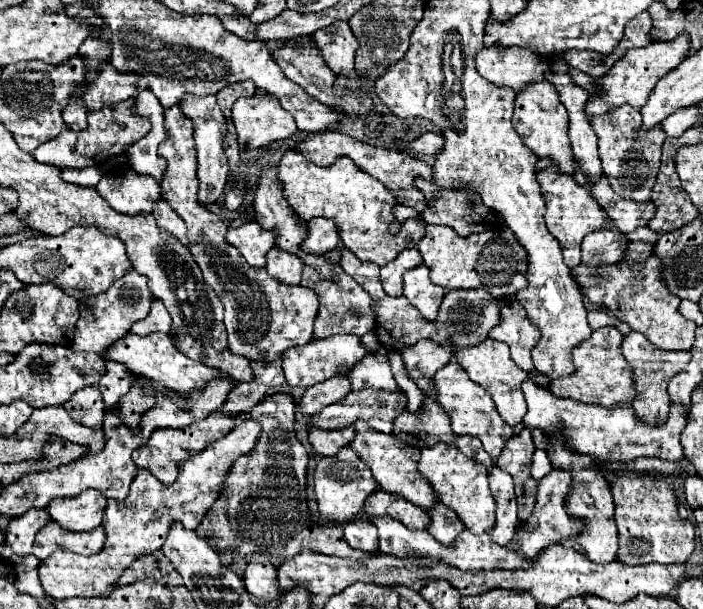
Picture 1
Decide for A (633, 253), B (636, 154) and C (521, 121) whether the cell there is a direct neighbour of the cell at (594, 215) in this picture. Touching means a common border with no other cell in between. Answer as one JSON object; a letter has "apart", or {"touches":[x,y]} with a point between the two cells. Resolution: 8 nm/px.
{"A":"apart","B":"apart","C":{"touches":[561,170]}}

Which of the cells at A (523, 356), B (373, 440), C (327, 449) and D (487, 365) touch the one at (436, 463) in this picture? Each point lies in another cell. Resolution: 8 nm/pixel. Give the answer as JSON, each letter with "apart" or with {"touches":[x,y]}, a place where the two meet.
{"A":"apart","B":{"touches":[424,477]},"C":"apart","D":"apart"}

